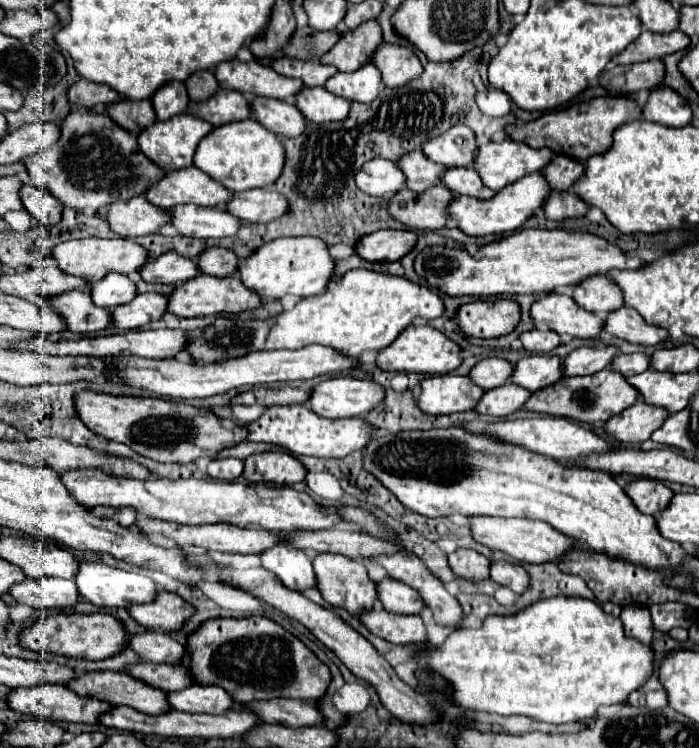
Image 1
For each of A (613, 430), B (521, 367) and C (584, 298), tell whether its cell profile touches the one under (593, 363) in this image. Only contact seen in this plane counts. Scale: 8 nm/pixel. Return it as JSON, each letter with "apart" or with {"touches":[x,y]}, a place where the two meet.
{"A":"apart","B":{"touches":[561,368]},"C":"apart"}

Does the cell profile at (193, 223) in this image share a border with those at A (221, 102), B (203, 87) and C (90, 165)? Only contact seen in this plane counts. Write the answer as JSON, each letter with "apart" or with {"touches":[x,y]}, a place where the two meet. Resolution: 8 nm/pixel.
{"A":"apart","B":"apart","C":"apart"}

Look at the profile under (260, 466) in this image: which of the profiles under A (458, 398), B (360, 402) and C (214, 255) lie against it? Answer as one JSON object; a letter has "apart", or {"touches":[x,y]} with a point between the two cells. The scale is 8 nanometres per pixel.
{"A":"apart","B":"apart","C":"apart"}

